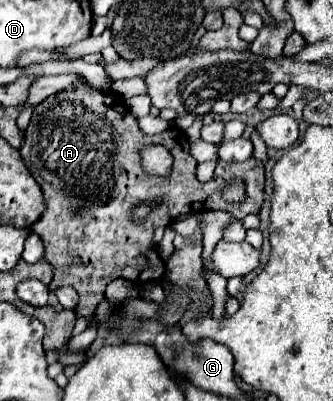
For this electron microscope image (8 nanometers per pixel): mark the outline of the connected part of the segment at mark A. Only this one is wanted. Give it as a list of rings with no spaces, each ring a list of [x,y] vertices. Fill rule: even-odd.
[[[78,86],[72,90],[62,90],[46,100],[42,100],[34,112],[32,120],[24,134],[24,146],[20,154],[28,164],[34,180],[40,184],[46,198],[44,216],[32,226],[36,234],[42,236],[46,244],[46,260],[54,266],[54,278],[50,286],[72,286],[80,302],[76,312],[80,316],[94,316],[96,304],[104,298],[106,286],[116,278],[126,278],[132,282],[148,282],[160,280],[166,272],[166,264],[160,258],[160,252],[152,240],[152,232],[158,226],[172,224],[178,216],[196,214],[200,210],[226,210],[234,218],[244,218],[246,214],[258,212],[264,202],[264,166],[258,160],[246,160],[244,164],[228,164],[218,160],[214,178],[210,180],[210,190],[206,184],[200,184],[196,178],[196,160],[190,156],[190,144],[186,140],[184,130],[168,128],[162,134],[148,136],[140,130],[138,120],[126,110],[118,108],[118,100],[110,98],[100,90],[88,90],[86,86]],[[144,144],[164,144],[174,156],[174,170],[166,178],[148,178],[138,162],[138,152]],[[232,182],[246,184],[246,202],[228,204],[224,200],[224,190]],[[138,206],[148,206],[150,212],[142,222],[134,220],[134,210]]]

